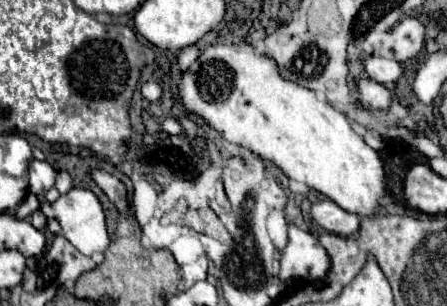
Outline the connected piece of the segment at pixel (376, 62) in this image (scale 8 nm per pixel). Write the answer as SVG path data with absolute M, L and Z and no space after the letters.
M367 57L363 61L363 67L371 79L375 79L383 85L393 85L403 75L403 69L397 61L383 59L383 57Z

